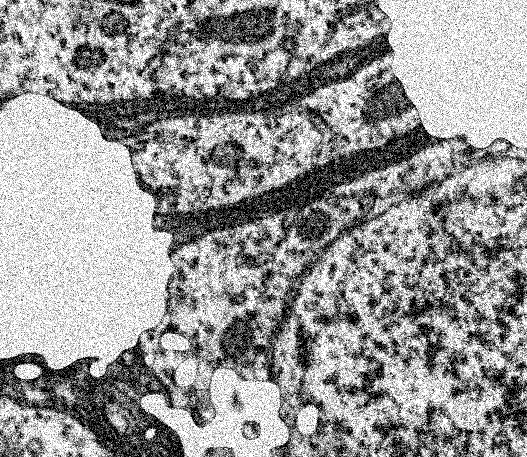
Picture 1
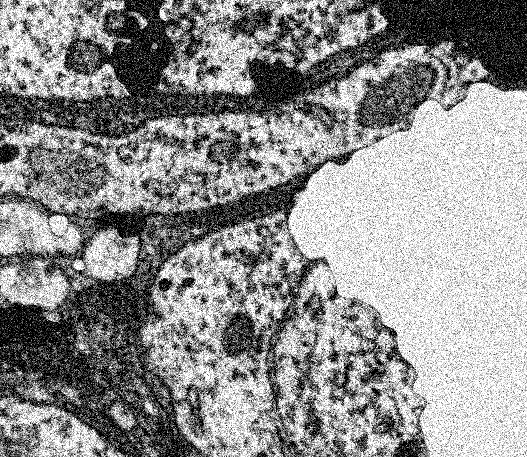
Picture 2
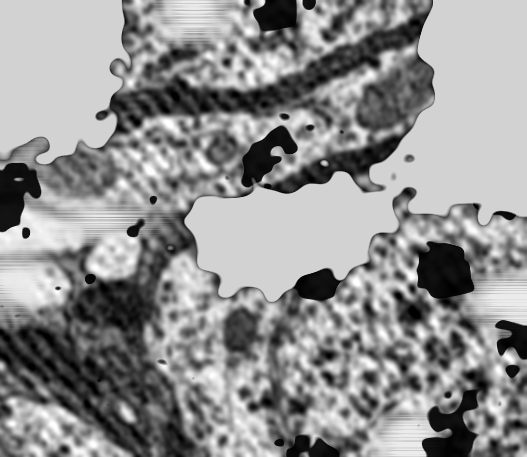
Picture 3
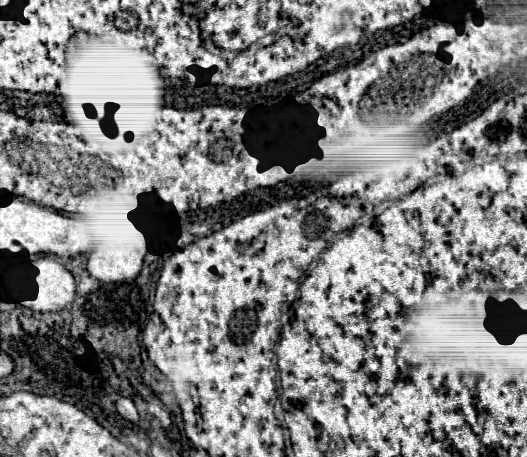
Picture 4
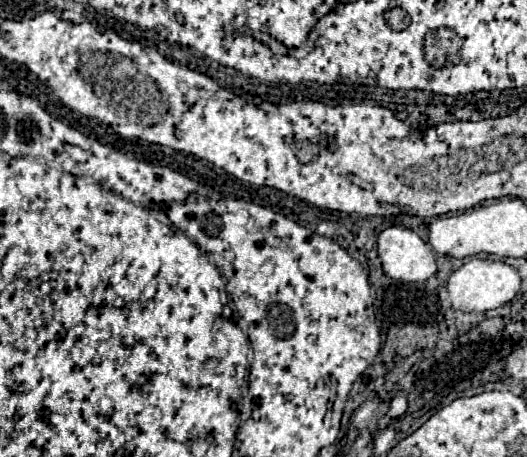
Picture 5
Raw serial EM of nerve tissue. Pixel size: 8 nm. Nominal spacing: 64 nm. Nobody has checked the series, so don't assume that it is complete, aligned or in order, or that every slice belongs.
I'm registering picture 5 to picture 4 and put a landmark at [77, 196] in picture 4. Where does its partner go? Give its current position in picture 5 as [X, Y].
[449, 196]

